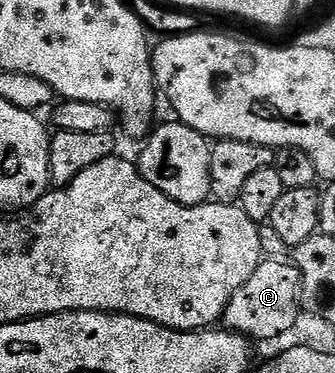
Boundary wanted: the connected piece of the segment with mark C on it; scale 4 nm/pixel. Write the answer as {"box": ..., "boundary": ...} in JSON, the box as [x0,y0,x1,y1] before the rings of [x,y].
{"box":[222,261,302,340],"boundary":[[[261,261],[225,304],[222,315],[223,329],[231,330],[234,334],[242,334],[249,340],[278,336],[280,332],[290,329],[302,313],[298,301],[299,280],[300,273],[291,261]]]}

